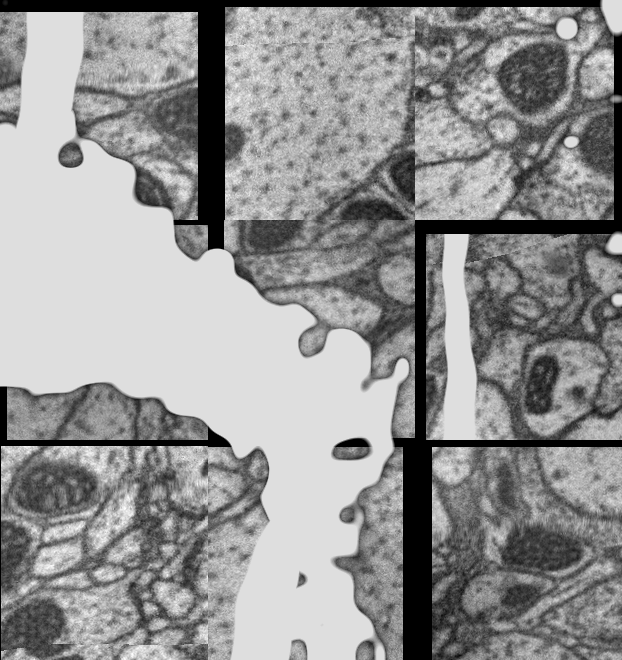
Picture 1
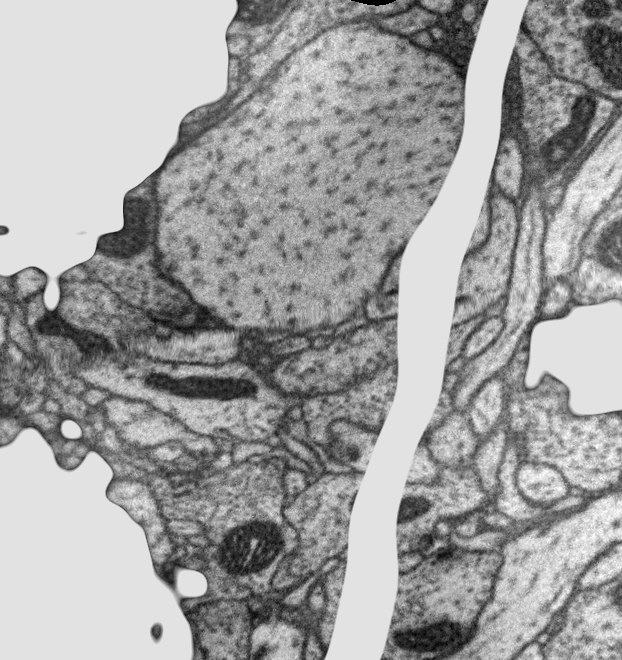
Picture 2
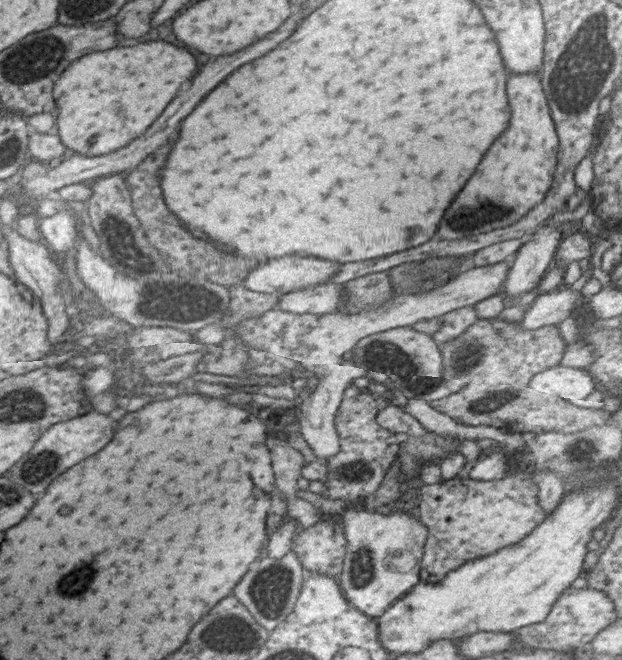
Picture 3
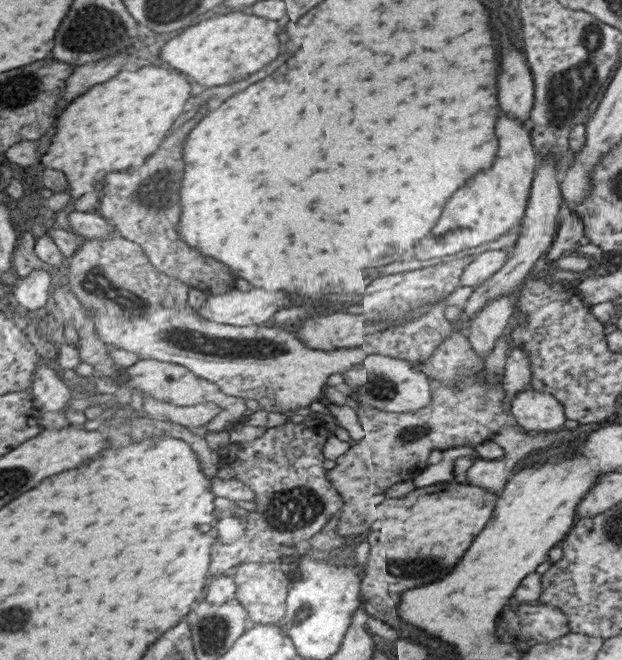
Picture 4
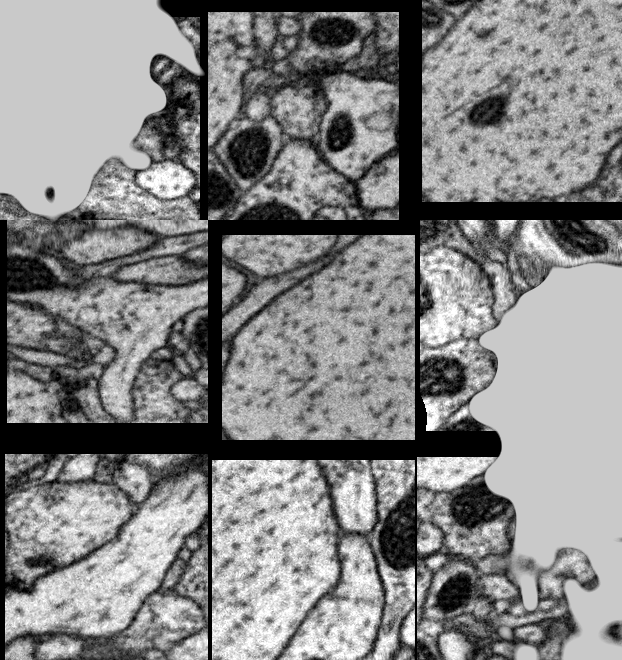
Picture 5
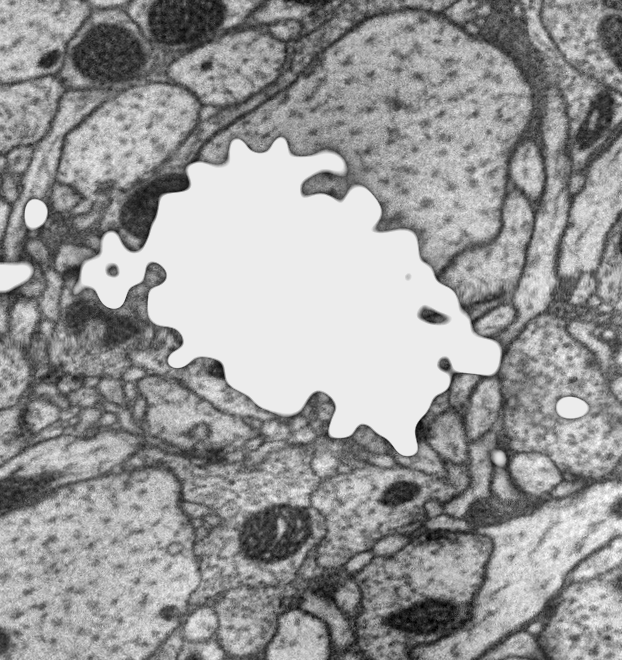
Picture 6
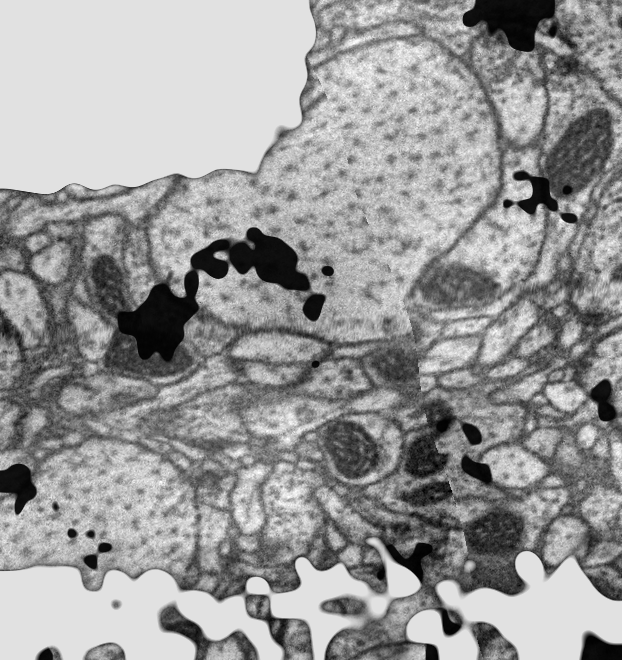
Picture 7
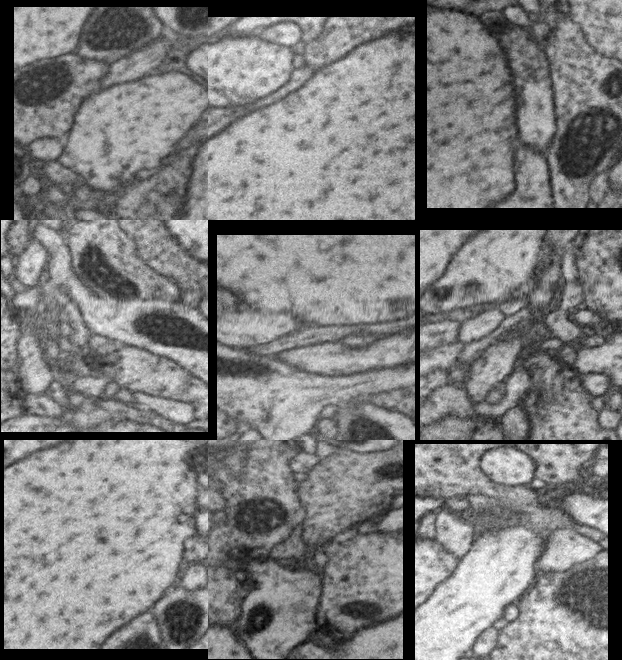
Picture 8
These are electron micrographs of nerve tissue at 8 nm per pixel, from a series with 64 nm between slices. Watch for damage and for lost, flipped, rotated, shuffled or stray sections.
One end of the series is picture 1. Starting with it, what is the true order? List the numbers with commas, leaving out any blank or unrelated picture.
1, 7, 3, 5, 8, 4, 2, 6

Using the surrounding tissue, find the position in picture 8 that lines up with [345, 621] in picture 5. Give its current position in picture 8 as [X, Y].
[506, 245]

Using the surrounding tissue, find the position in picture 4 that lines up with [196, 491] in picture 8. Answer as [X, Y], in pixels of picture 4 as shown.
[217, 499]

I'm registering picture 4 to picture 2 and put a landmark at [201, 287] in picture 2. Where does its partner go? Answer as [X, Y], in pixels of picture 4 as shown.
[230, 247]

